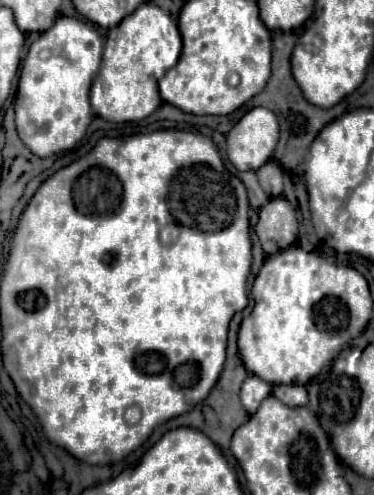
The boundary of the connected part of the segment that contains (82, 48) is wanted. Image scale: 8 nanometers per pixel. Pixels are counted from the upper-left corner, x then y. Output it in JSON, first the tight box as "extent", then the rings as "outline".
{"extent":[16,17,102,157],"outline":[[[60,17],[30,45],[24,59],[18,95],[16,129],[22,143],[38,157],[70,151],[86,133],[94,113],[88,101],[92,79],[102,59],[102,37],[96,27],[74,17]]]}

